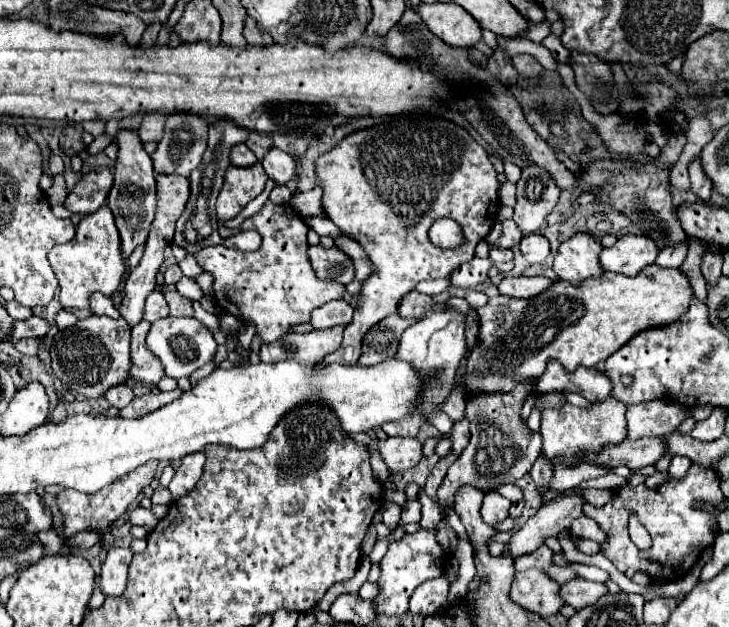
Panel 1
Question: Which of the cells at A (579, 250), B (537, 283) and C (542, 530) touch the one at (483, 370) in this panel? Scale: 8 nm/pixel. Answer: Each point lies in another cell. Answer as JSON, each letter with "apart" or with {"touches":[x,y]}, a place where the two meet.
{"A":{"touches":[582,281]},"B":{"touches":[525,298]},"C":"apart"}

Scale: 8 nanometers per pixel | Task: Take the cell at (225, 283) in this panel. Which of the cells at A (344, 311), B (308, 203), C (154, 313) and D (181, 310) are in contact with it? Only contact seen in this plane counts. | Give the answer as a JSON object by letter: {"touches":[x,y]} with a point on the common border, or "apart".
{"A":{"touches":[322,305]},"B":{"touches":[295,212]},"C":"apart","D":"apart"}

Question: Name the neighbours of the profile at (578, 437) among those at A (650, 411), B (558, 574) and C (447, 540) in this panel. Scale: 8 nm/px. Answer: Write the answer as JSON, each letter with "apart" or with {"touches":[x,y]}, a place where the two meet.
{"A":{"touches":[626,422]},"B":"apart","C":{"touches":[541,440]}}

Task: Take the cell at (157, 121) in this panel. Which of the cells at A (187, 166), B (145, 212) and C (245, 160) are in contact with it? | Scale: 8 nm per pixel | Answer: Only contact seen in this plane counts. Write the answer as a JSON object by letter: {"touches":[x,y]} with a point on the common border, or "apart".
{"A":{"touches":[163,128]},"B":{"touches":[139,138]},"C":"apart"}

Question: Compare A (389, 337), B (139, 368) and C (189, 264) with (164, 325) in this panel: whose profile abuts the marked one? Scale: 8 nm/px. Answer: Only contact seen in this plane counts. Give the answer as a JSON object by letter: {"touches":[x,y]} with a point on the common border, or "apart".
{"A":"apart","B":{"touches":[150,351]},"C":"apart"}

